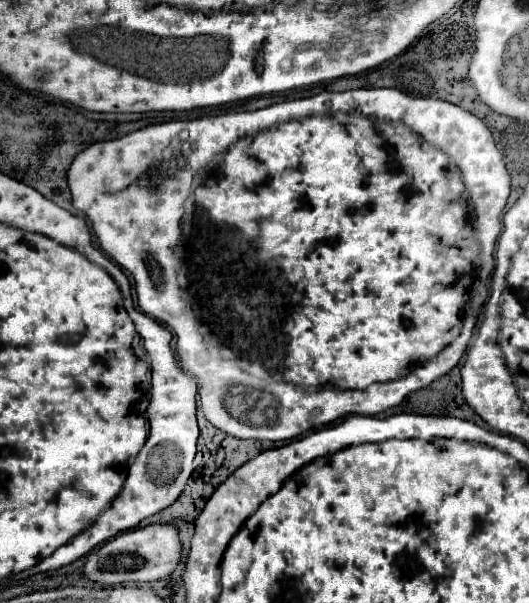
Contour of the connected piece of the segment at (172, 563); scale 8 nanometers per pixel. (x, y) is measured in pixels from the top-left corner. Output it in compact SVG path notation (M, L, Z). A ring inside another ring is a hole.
M152 523L144 529L126 531L118 537L106 541L102 547L98 547L94 553L86 557L84 565L84 577L106 587L124 585L124 583L150 583L168 577L174 567L180 563L180 537L178 529L172 525L160 525Z

